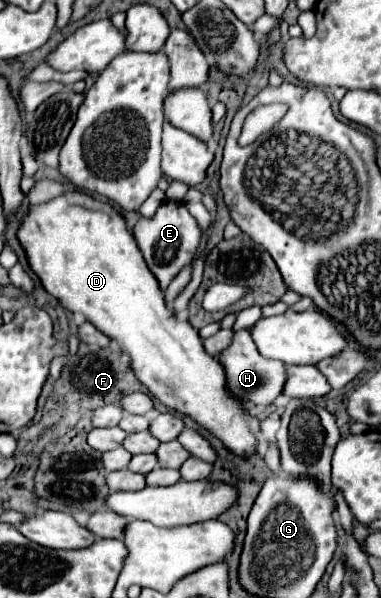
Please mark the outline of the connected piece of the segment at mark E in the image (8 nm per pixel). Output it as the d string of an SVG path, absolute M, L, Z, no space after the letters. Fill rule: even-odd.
M163 201L153 217L139 217L139 221L133 227L133 235L137 239L137 245L143 253L143 259L155 279L159 281L161 289L165 291L167 285L173 281L173 277L191 263L193 253L201 239L201 229L195 221L195 217L187 211L187 207L179 201Z

